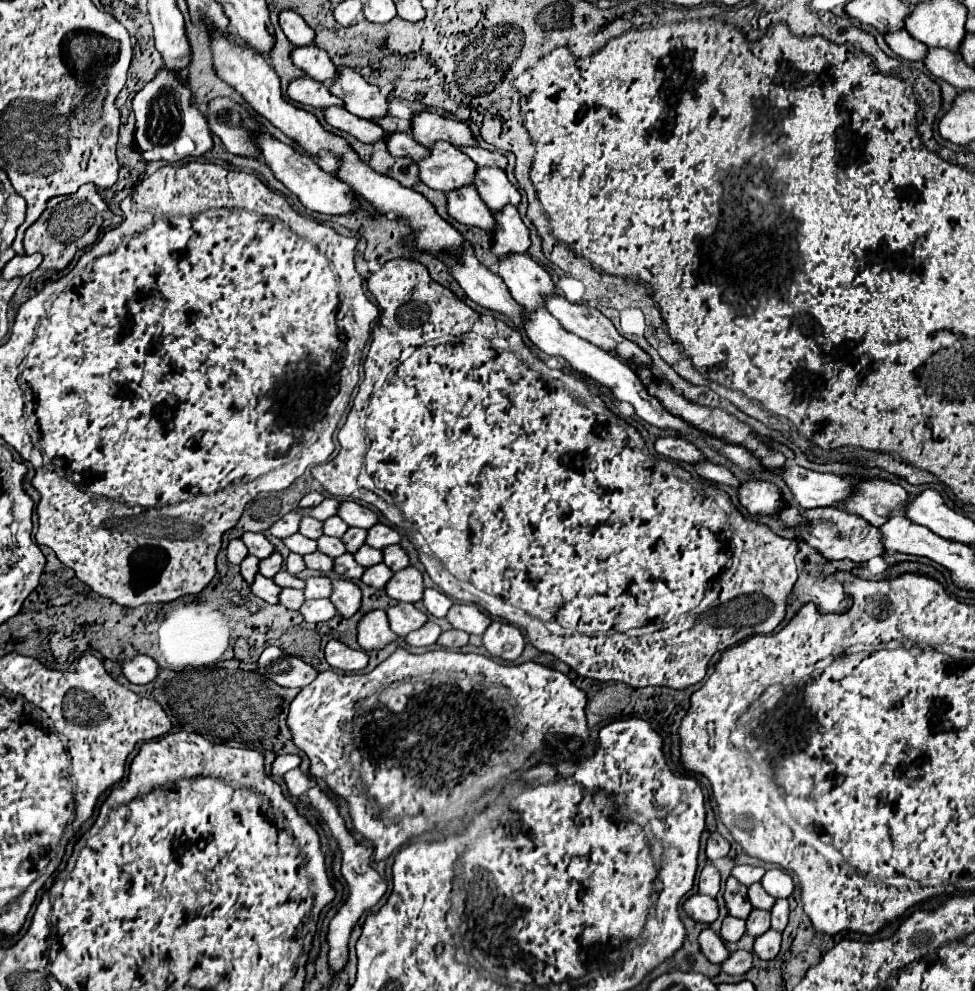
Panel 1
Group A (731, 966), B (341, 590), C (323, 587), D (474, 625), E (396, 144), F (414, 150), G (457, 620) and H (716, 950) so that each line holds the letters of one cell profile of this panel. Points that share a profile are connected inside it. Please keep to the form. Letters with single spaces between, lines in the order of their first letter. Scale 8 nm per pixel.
A
B
C
D G
E F
H

